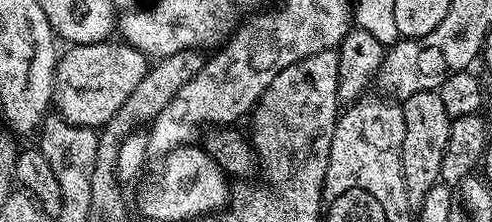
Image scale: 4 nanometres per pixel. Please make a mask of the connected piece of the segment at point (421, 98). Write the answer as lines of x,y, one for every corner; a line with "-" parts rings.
434,90
414,92
409,98
403,99
404,115
406,116
406,136
400,145
400,163
404,187
408,190
409,203
419,204
426,192
435,182
440,181
442,156
446,152
446,140
450,140
450,124
446,107
442,105
439,93

